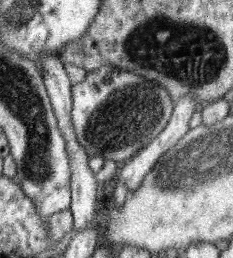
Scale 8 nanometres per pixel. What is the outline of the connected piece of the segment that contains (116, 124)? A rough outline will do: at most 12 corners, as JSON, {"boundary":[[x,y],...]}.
{"boundary":[[102,66],[71,87],[88,156],[127,161],[169,124],[173,96]]}

